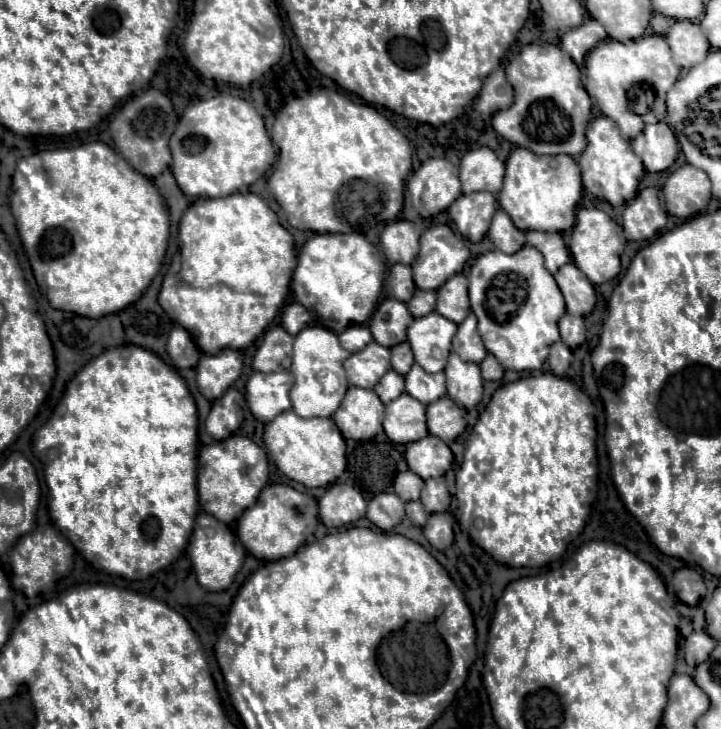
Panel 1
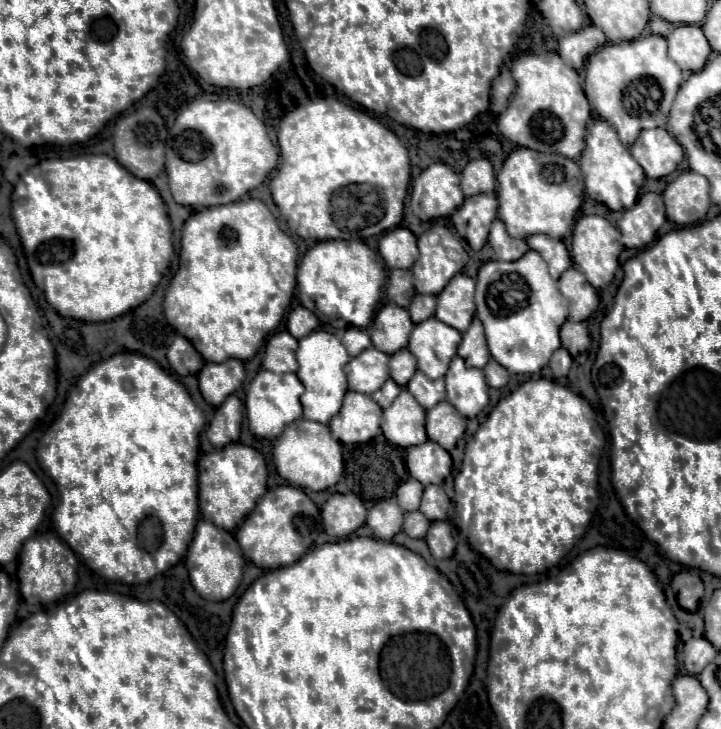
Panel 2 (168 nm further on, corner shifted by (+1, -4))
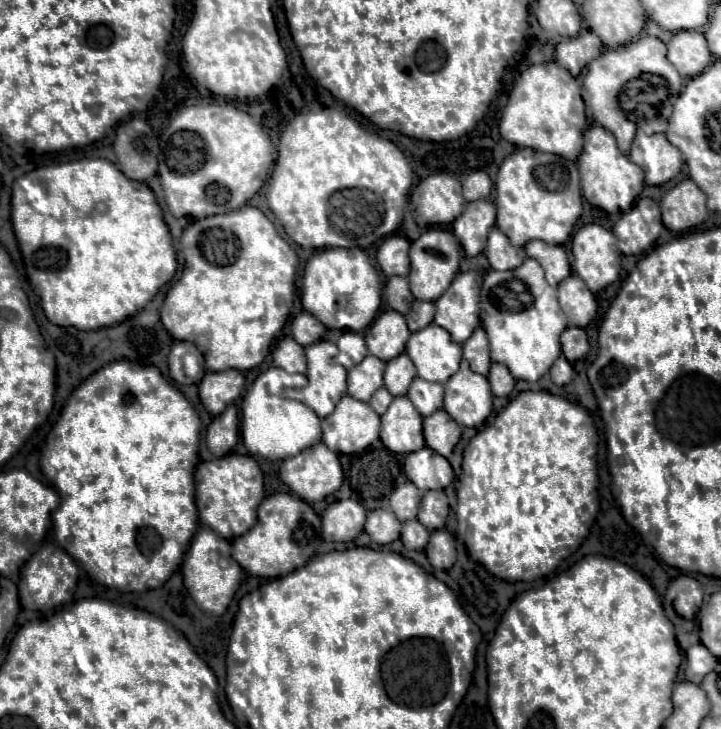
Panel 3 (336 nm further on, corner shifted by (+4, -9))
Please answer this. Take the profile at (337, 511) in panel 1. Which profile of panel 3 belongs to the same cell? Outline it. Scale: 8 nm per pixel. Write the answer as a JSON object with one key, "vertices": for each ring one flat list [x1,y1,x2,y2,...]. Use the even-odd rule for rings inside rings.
{"vertices":[[347,499,347,501,331,503,321,515,323,539,333,541,333,543,353,541,363,531,365,517,367,517,367,511,357,501]]}

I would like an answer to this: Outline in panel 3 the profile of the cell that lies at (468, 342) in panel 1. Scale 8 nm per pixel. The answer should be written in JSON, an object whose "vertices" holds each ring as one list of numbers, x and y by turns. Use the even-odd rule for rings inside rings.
{"vertices":[[477,327,473,335,463,343,463,357,471,363,471,369,479,375,487,375,491,369,489,357,489,339,483,327]]}

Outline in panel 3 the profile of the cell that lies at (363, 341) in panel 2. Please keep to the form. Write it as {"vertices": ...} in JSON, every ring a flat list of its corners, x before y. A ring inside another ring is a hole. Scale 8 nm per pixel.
{"vertices":[[347,331,339,341,337,341,337,347,339,347,339,359,343,359,343,365,347,369,351,369,353,365,361,363,369,351,367,351,367,345,363,341,363,335,357,333,357,331]]}

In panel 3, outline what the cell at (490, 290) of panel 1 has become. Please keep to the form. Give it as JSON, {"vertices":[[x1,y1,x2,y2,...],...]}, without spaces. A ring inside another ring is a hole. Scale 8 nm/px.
{"vertices":[[525,259,521,267,509,273,487,271,481,289,483,329,487,331,491,357,509,367,515,379,537,381,561,355,559,337,567,329,567,317,557,301,557,289,545,281,537,261]]}

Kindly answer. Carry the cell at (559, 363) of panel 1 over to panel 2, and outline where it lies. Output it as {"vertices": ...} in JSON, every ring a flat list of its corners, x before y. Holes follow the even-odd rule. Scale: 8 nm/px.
{"vertices":[[560,348,560,350,556,350,556,352,552,354,548,366,552,368,552,372,554,372,556,378,564,378,564,376,568,374,568,370,570,370,570,364,572,364,570,352,568,352,566,348]]}

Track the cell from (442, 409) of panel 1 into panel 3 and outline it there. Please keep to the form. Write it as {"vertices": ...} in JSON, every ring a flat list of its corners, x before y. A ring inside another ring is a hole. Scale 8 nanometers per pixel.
{"vertices":[[439,409,423,419,423,435,427,447,449,457,461,439,461,427,443,409]]}

